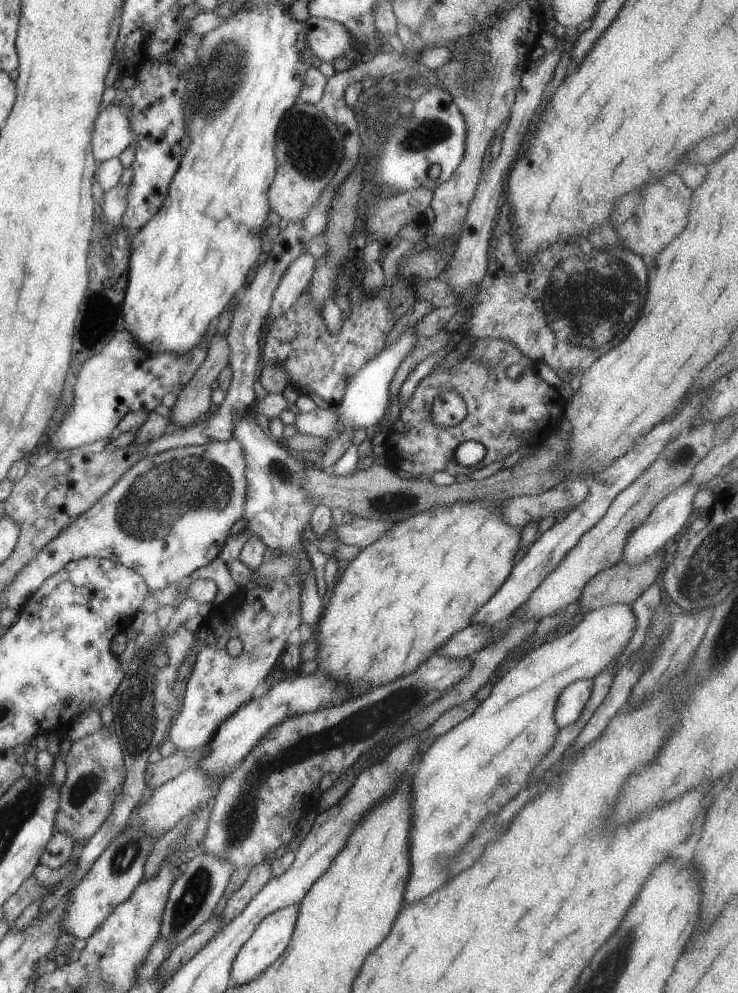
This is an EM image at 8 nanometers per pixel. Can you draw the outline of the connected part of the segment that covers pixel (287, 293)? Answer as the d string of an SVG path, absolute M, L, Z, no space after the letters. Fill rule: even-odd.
M309 254L299 255L289 263L273 291L270 305L264 318L264 326L269 326L281 313L293 304L310 281L315 259Z

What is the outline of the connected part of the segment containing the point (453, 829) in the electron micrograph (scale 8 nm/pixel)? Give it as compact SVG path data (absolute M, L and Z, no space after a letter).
M614 604L614 605L605 605L599 607L598 609L593 609L592 611L587 611L583 613L582 619L575 624L574 627L563 634L559 638L548 638L546 642L541 644L537 649L529 652L529 654L524 654L515 666L507 670L499 679L496 680L493 684L491 691L487 698L480 702L474 709L473 712L466 716L461 722L458 722L453 728L450 728L447 732L444 732L442 735L439 735L437 739L433 740L429 746L427 746L424 752L421 754L421 760L418 762L417 770L414 770L412 777L410 778L410 827L408 834L408 859L409 859L409 878L407 878L407 884L405 884L405 894L403 894L403 900L407 904L413 904L425 896L429 896L435 888L439 888L441 884L447 882L447 866L451 862L451 858L463 848L463 844L471 838L473 830L479 826L479 822L483 818L489 818L493 812L499 812L499 808L505 806L505 802L509 802L521 788L525 788L530 783L530 774L532 770L539 764L539 761L548 753L548 750L551 750L553 746L555 737L559 732L559 727L555 724L553 711L555 703L558 700L558 696L561 694L561 691L566 687L572 684L572 682L578 681L579 679L589 679L595 678L605 667L608 667L610 663L614 662L614 659L617 659L621 654L621 651L629 638L633 634L635 628L635 615L631 611L631 604Z

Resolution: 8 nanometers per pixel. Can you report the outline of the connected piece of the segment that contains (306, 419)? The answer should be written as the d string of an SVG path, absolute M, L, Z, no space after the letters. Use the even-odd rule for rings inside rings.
M330 404L325 408L316 406L311 412L296 413L294 426L297 432L314 437L329 437L335 430L338 420L338 404Z

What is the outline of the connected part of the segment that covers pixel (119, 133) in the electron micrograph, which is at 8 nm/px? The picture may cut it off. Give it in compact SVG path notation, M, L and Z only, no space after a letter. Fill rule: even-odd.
M115 98L98 112L95 119L91 136L93 156L97 162L117 157L131 142L128 116Z

